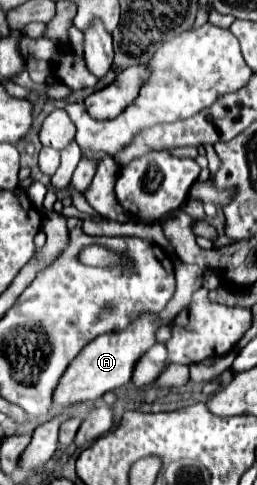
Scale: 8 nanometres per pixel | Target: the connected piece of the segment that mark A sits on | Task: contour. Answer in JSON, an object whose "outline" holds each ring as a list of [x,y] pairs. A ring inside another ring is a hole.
{"outline":[[[144,315],[136,319],[126,331],[102,335],[88,343],[60,377],[60,383],[52,393],[52,403],[56,407],[66,407],[80,401],[98,401],[106,391],[114,391],[130,383],[136,361],[140,359],[140,355],[144,355],[144,351],[148,351],[156,343],[154,333],[158,327],[154,325],[154,319],[156,315]]]}

